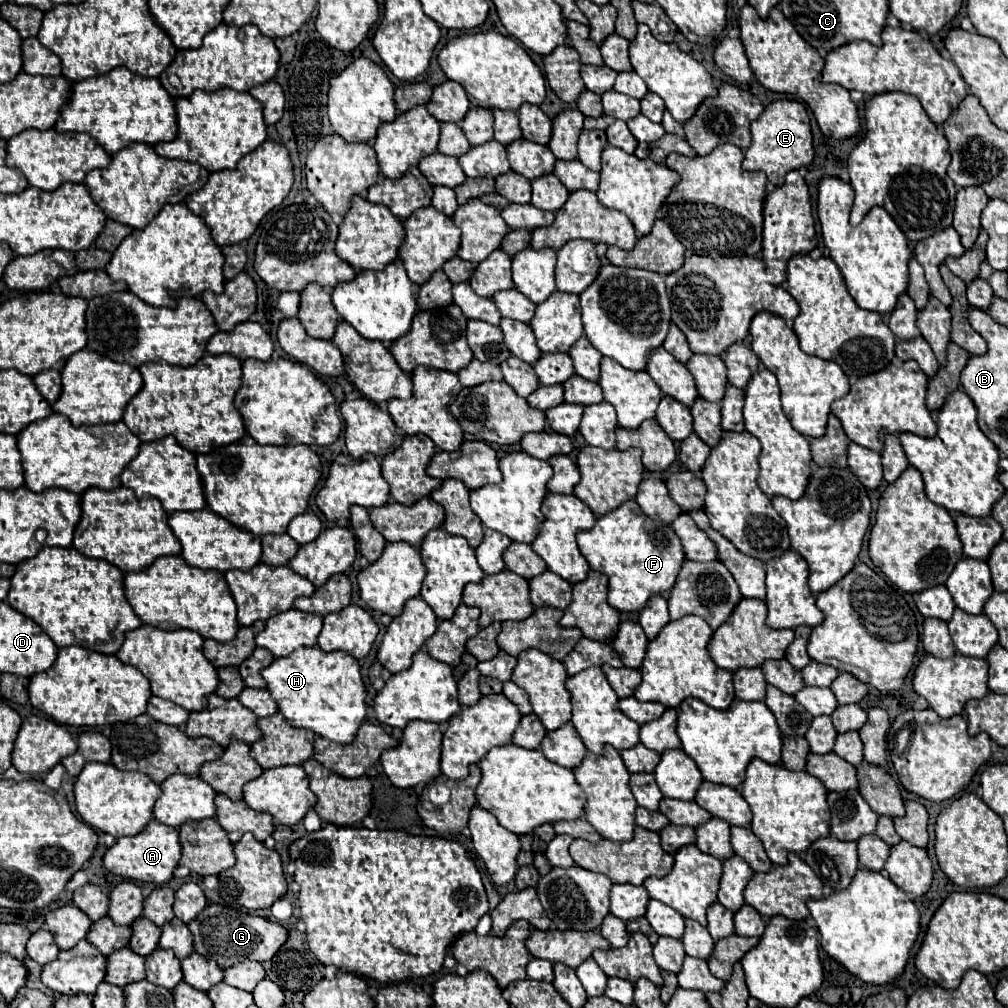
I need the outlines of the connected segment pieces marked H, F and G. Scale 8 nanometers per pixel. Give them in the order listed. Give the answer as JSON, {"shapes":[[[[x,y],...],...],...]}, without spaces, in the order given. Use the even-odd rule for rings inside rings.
{"shapes":[[[[300,648],[290,656],[276,658],[262,670],[266,690],[278,704],[278,710],[296,728],[314,730],[318,736],[338,744],[350,744],[362,724],[366,690],[360,678],[360,666],[348,652],[322,652],[320,648]]],[[[634,500],[598,516],[592,530],[580,530],[576,540],[590,568],[608,576],[608,604],[620,612],[638,612],[652,594],[668,592],[684,562],[682,544],[674,530],[652,518],[646,524],[646,516]]],[[[208,904],[190,924],[190,932],[194,934],[194,950],[216,960],[218,966],[226,968],[242,960],[270,960],[278,948],[286,942],[286,928],[282,928],[278,922],[272,922],[268,918],[242,912],[232,906],[220,906],[220,904]]]]}

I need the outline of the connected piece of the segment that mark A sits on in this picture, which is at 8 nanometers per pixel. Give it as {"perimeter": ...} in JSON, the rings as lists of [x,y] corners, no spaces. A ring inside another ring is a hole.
{"perimeter":[[[152,820],[140,834],[136,836],[122,836],[110,846],[102,858],[106,870],[112,874],[130,878],[130,880],[140,880],[140,882],[154,882],[162,884],[172,878],[174,868],[178,866],[180,860],[180,840],[178,840],[178,830],[166,824],[160,824]]]}

